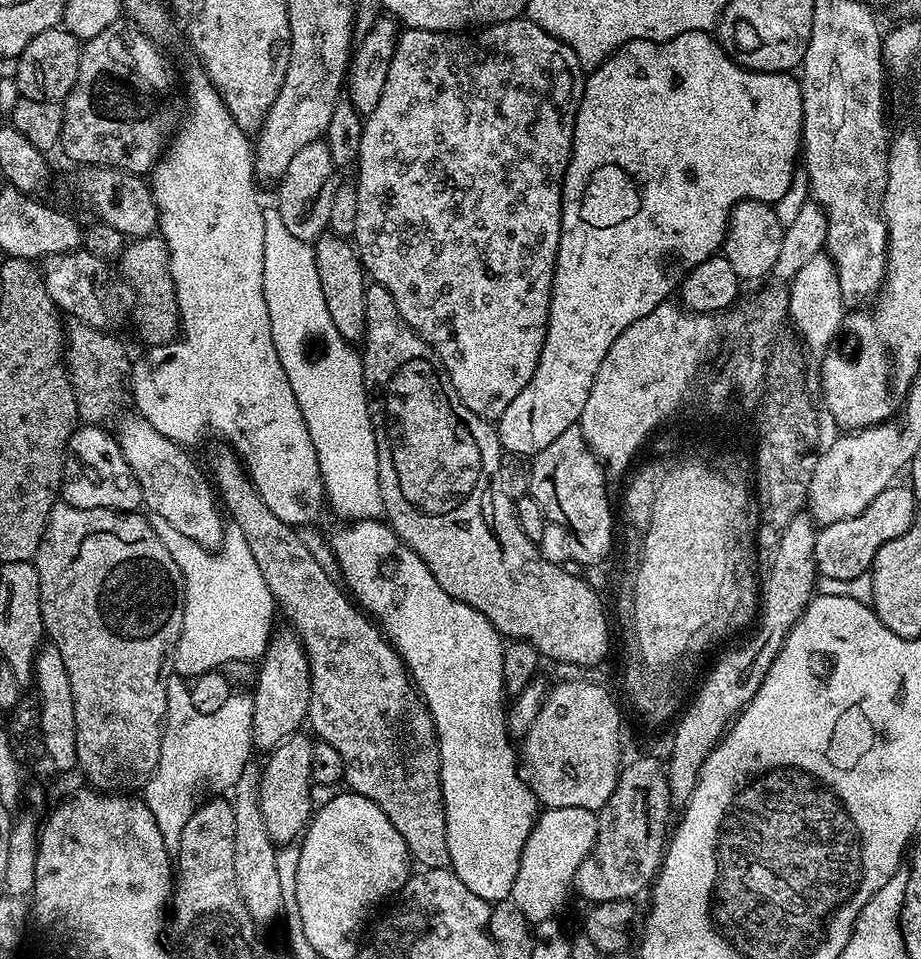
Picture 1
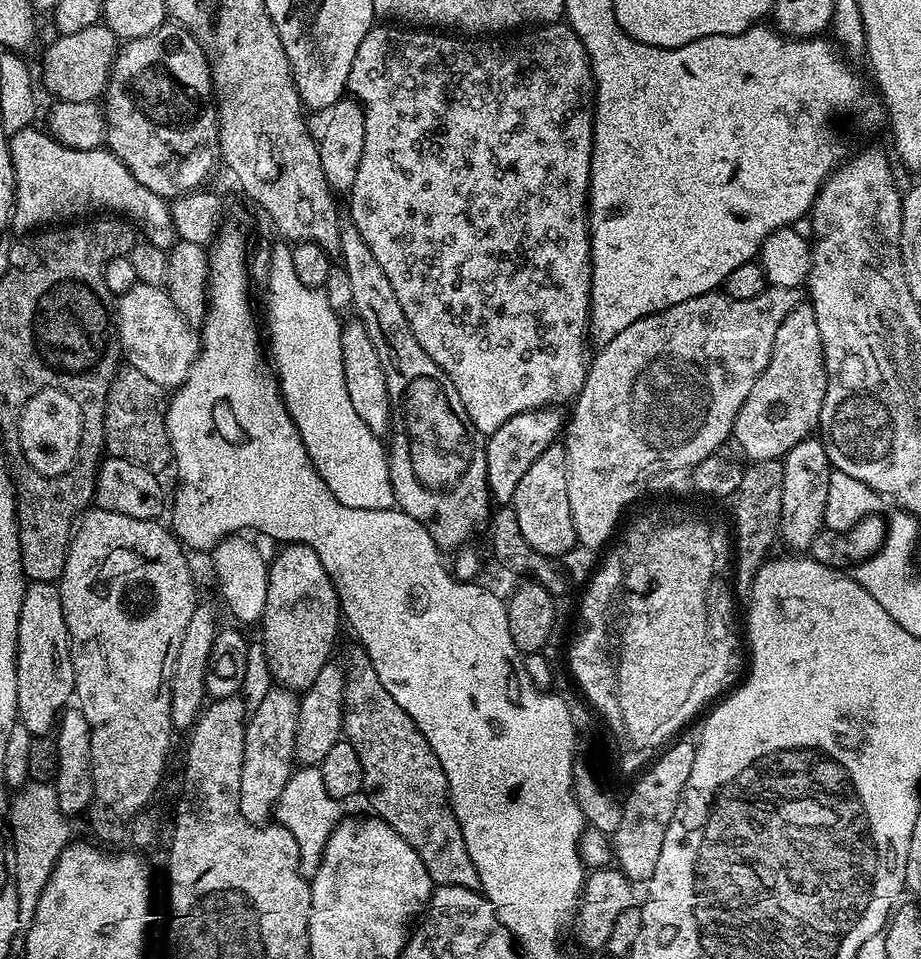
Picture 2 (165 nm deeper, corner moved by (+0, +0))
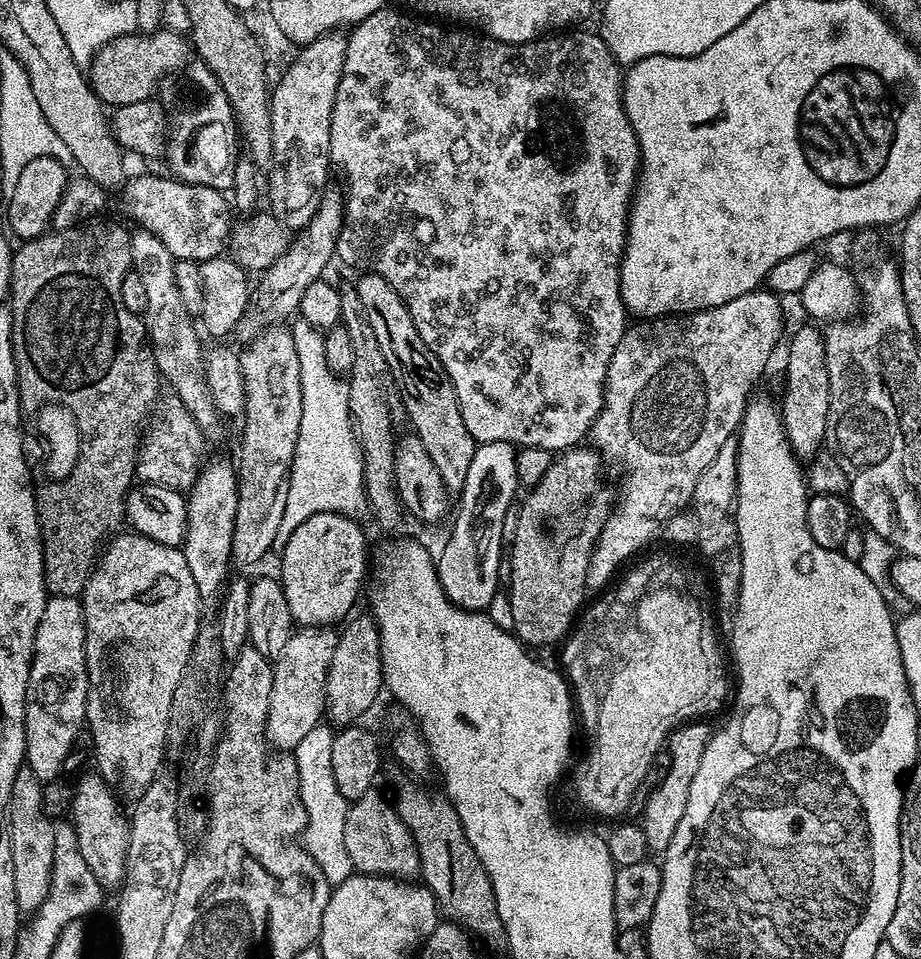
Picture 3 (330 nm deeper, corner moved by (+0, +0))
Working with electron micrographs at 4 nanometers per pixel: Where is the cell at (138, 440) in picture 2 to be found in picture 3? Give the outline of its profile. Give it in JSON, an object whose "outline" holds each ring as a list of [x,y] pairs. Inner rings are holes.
{"outline":[[[175,394],[163,397],[159,412],[160,417],[156,421],[155,419],[151,421],[152,429],[149,432],[147,429],[139,441],[136,454],[136,480],[187,493],[194,486],[194,482],[200,476],[201,468],[206,463],[204,435],[198,422],[194,422],[190,410],[186,410],[184,403]]]}

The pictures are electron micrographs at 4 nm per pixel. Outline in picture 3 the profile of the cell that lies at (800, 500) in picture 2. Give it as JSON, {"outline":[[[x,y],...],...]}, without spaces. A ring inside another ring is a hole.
{"outline":[[[819,327],[800,328],[788,344],[788,361],[784,364],[784,397],[779,397],[778,411],[792,453],[801,462],[808,462],[825,447],[824,435],[830,414],[830,378],[826,374],[826,346]]]}

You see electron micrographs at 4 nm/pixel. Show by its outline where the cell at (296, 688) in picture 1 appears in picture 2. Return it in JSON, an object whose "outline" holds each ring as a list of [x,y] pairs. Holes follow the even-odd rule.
{"outline":[[[286,544],[279,549],[276,557],[271,557],[268,566],[268,585],[266,586],[266,610],[258,621],[259,627],[264,627],[262,643],[273,681],[281,688],[303,690],[309,688],[318,678],[318,670],[333,659],[332,647],[336,644],[336,635],[342,628],[342,613],[340,599],[336,587],[330,582],[326,570],[322,566],[322,558],[310,550],[305,544]]]}

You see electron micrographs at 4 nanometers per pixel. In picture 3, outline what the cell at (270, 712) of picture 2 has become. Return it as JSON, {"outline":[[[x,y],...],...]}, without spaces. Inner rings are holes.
{"outline":[[[331,627],[300,628],[272,666],[274,686],[270,686],[270,714],[266,714],[268,742],[276,750],[293,750],[298,742],[321,723],[325,715],[324,695],[330,658],[334,658],[337,633]]]}

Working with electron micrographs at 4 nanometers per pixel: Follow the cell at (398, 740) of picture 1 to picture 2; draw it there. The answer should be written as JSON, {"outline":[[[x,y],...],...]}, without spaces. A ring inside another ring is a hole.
{"outline":[[[353,648],[346,663],[342,736],[354,746],[358,762],[362,762],[363,791],[368,792],[371,811],[414,846],[414,854],[422,858],[433,885],[479,889],[478,870],[470,862],[470,850],[466,850],[458,818],[448,799],[448,779],[438,754],[434,754],[410,714],[378,682],[378,674],[363,648]]]}

